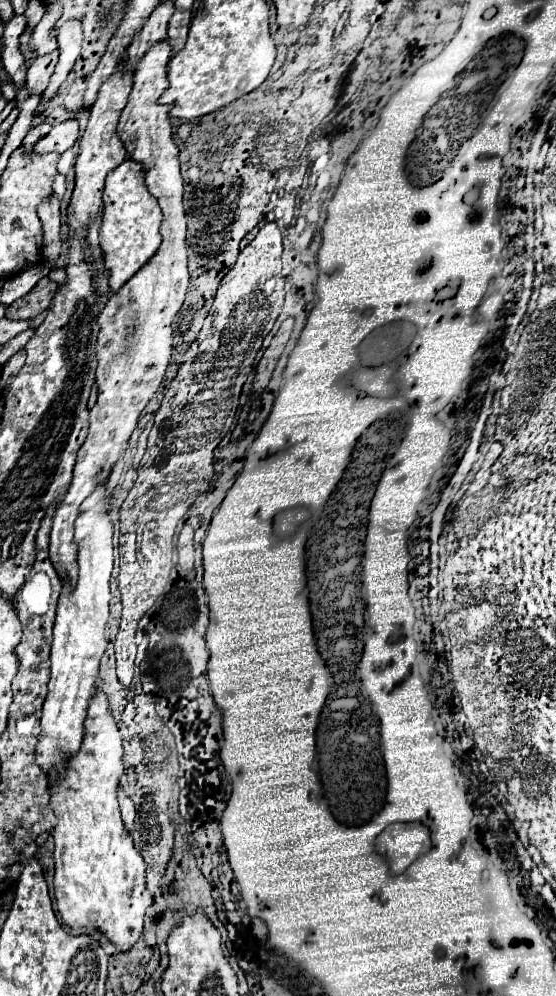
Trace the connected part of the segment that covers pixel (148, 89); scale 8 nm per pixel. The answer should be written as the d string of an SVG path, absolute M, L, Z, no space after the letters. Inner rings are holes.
M169 42L155 44L139 62L139 68L133 74L133 90L129 102L121 114L119 138L125 148L133 152L133 160L145 164L145 182L151 194L159 200L163 210L161 236L163 244L155 256L129 280L119 292L115 292L99 314L99 340L97 340L97 386L99 398L89 416L89 434L79 448L77 462L73 468L73 482L67 490L63 504L59 504L49 544L49 558L61 578L71 580L75 588L77 580L77 544L73 542L73 528L79 516L81 502L95 492L95 488L107 480L113 466L125 452L137 420L149 400L155 396L159 386L165 380L167 366L171 364L173 350L173 320L183 306L189 270L187 270L187 220L183 208L183 176L179 170L179 148L171 138L169 122L157 122L161 116L159 98L169 88L167 64L171 60Z

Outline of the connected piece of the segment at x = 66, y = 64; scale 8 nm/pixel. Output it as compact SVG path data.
M69 20L60 27L57 36L57 42L61 50L59 64L55 68L55 74L51 76L49 88L41 94L41 100L53 98L57 94L59 86L65 82L80 54L82 41L83 32L80 20Z

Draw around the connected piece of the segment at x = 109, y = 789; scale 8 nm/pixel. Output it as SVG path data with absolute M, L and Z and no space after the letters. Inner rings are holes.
M99 690L89 704L89 716L85 720L85 740L79 754L75 754L65 768L65 776L59 780L57 772L51 774L57 780L51 788L51 808L57 816L55 826L55 900L63 922L79 932L83 928L97 928L107 936L107 940L119 950L129 952L143 932L145 910L153 904L153 896L145 882L145 862L135 850L129 832L123 826L119 804L117 804L117 784L123 774L123 740L117 722L109 714L107 696Z

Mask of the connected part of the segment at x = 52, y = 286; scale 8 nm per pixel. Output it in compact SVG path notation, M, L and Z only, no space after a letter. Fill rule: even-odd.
M48 276L41 278L29 294L25 294L23 298L19 298L7 306L5 318L31 320L31 318L39 316L50 306L56 290L57 284L51 282Z

